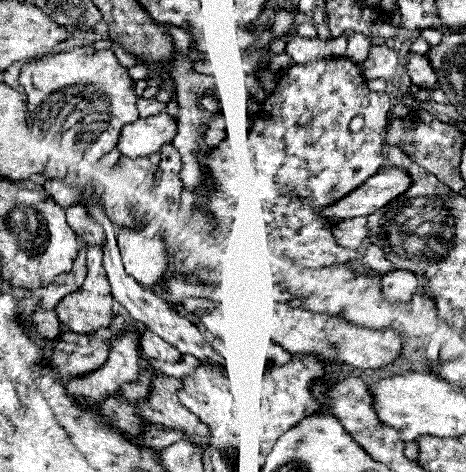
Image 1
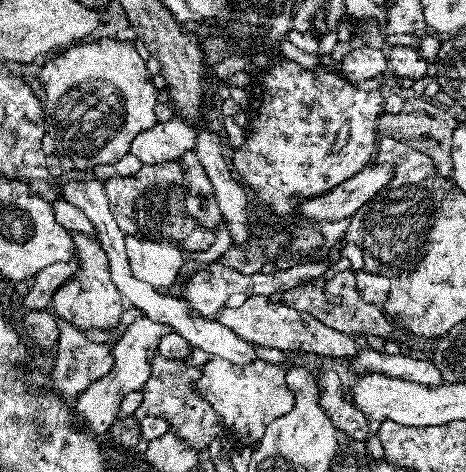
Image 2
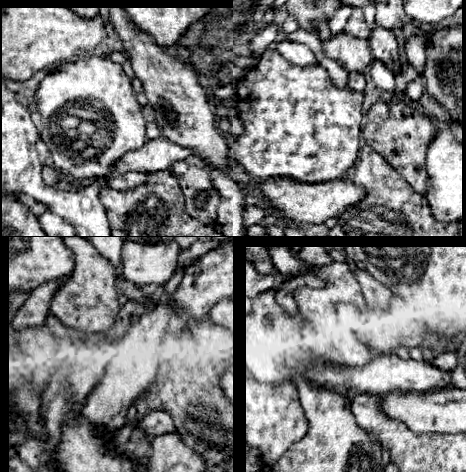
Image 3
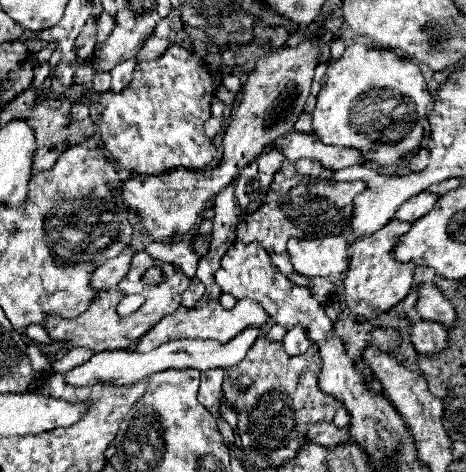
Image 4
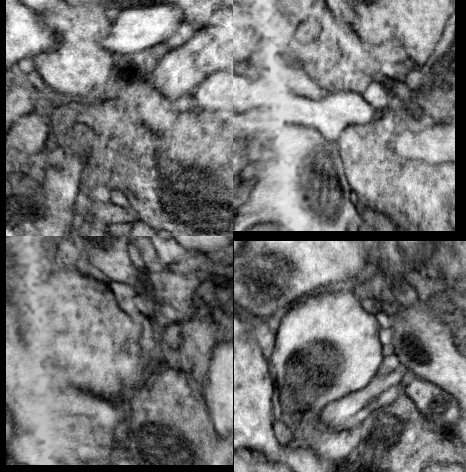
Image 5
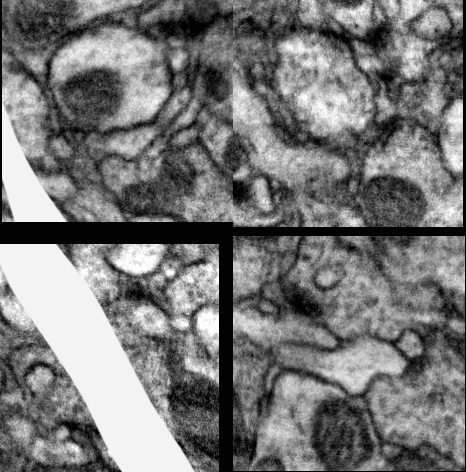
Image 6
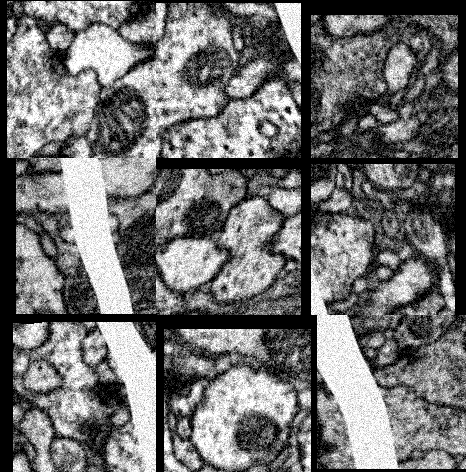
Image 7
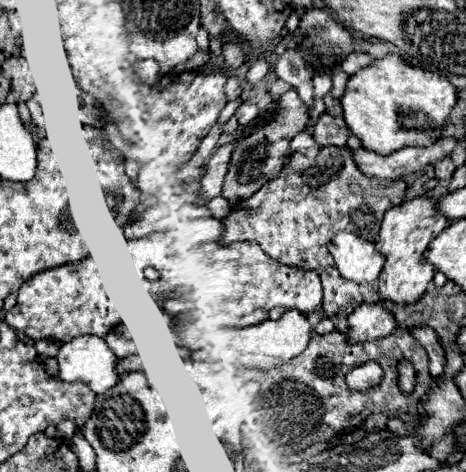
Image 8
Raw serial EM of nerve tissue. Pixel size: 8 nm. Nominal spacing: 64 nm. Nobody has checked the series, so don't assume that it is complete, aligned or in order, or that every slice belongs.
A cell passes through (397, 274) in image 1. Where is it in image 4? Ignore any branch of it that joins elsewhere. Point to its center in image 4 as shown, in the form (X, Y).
(112, 271)

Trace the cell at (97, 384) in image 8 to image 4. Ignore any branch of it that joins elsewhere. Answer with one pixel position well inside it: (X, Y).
(117, 367)

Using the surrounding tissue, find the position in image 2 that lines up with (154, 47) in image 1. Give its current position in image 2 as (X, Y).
(173, 42)

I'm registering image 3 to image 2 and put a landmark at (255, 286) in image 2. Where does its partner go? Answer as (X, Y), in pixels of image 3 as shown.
(261, 286)

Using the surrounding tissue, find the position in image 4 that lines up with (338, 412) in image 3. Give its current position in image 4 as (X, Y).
(164, 386)

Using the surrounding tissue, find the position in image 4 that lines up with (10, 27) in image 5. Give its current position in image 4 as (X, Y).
(445, 233)

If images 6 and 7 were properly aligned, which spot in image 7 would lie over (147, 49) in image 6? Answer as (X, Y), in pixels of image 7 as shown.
(209, 394)

